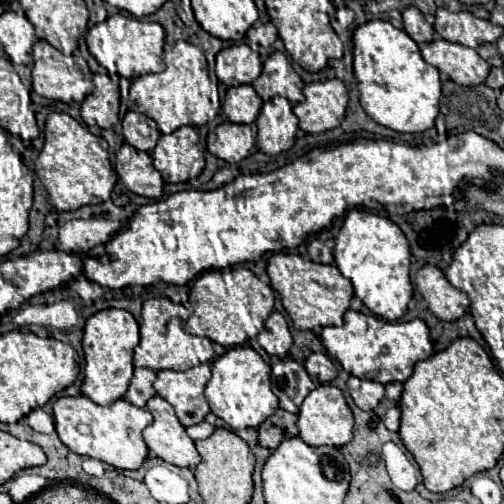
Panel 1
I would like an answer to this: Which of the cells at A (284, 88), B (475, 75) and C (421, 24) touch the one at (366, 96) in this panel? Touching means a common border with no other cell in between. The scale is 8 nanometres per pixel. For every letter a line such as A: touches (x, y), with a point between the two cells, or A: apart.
A: apart
B: touches (428, 62)
C: touches (410, 36)

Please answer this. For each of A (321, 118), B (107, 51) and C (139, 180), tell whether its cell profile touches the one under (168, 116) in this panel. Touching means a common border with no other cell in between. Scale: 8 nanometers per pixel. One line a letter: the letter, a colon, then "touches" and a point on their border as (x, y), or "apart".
A: apart
B: touches (154, 73)
C: apart

